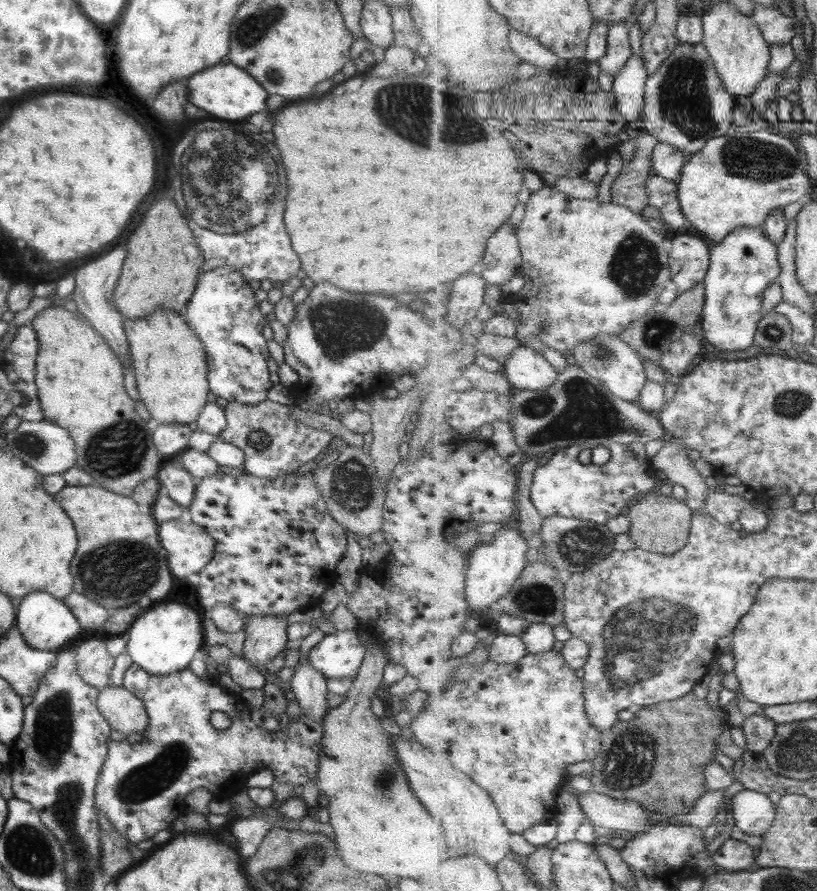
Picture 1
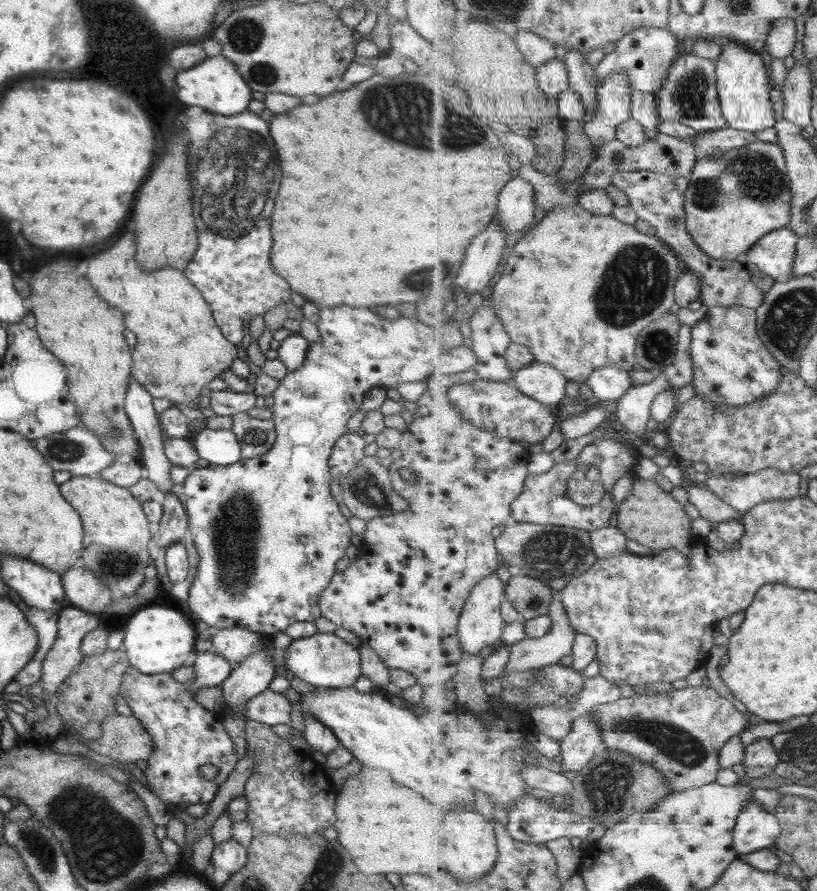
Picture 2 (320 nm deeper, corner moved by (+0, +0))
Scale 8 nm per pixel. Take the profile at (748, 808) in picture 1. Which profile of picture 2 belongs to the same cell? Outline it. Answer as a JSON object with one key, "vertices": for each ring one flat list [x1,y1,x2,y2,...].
{"vertices":[[756,801,750,802,738,816,734,830,734,847,739,856,773,848,782,833,779,819,767,813]]}

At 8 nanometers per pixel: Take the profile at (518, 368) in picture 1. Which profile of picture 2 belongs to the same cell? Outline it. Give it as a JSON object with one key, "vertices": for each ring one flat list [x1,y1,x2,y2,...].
{"vertices":[[536,360,516,371,512,382,523,394,556,411,567,398,568,381,558,368]]}

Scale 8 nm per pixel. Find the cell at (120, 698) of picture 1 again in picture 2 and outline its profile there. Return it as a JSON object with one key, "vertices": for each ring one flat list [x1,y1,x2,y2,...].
{"vertices":[[113,714,103,719,102,734,88,748,118,762,147,760,153,750,151,737,133,716]]}

